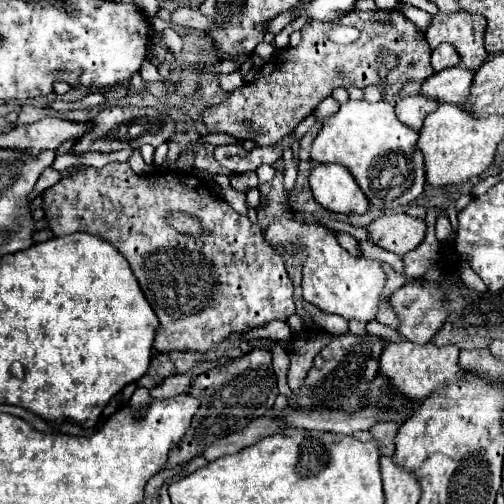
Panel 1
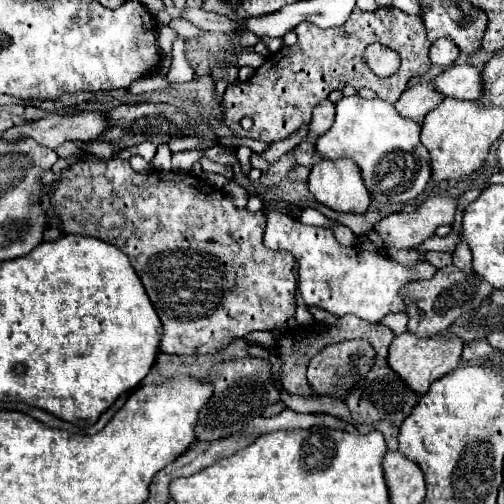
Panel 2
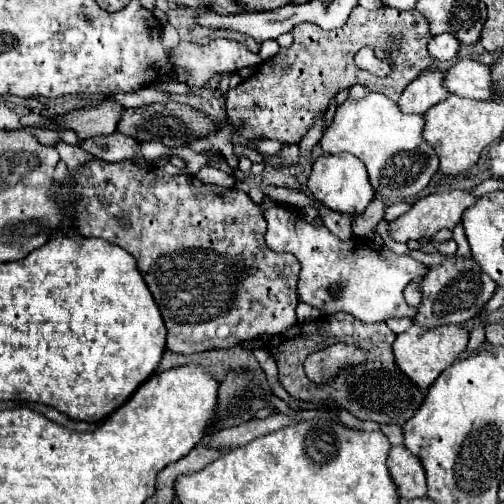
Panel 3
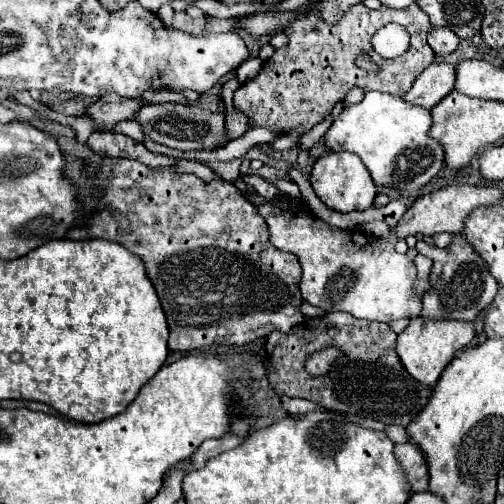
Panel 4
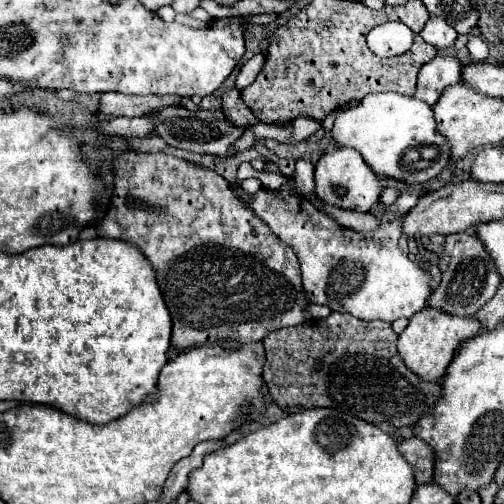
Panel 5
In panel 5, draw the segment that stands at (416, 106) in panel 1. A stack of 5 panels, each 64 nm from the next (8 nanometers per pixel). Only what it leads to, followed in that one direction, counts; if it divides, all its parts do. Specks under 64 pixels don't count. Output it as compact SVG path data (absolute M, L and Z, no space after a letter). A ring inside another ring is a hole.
M436 56L432 62L424 64L424 68L418 72L418 86L414 92L414 98L434 106L440 98L440 94L452 86L458 84L462 78L462 66L452 56Z

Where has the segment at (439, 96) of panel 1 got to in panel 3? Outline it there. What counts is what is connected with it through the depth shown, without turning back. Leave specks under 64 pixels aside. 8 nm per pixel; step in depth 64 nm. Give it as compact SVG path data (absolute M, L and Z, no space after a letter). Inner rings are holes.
M460 60L444 74L444 88L450 94L474 100L488 100L494 96L490 68L476 60Z

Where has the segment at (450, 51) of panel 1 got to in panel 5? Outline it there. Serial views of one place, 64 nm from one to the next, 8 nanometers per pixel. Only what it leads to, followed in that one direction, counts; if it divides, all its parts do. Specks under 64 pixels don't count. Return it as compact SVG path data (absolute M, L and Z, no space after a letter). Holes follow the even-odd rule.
M432 16L426 24L426 28L422 30L422 36L428 44L432 44L436 50L446 50L450 46L454 46L458 34L450 24L444 24L444 20Z

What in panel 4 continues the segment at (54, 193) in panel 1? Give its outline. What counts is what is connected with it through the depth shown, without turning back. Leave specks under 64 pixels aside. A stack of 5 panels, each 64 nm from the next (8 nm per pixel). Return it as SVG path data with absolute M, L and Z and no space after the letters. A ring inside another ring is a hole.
M104 158L100 168L98 168L96 186L102 188L102 192L96 196L96 212L86 222L88 234L92 238L114 240L114 242L122 244L124 248L128 248L130 252L134 252L136 256L142 258L142 262L146 266L146 274L148 274L152 286L154 286L154 290L160 298L160 304L162 304L166 320L168 320L168 328L170 328L168 348L170 350L190 352L190 350L204 350L204 348L212 348L212 346L244 346L244 344L254 342L258 338L266 338L274 330L288 332L292 326L296 326L304 320L304 316L300 314L302 298L300 298L300 290L298 290L302 268L300 268L296 256L272 248L272 244L268 240L268 228L266 228L264 218L258 214L258 208L250 200L246 200L244 194L234 184L222 182L222 180L204 182L204 180L196 178L194 174L176 174L172 168L148 168L138 160Z

